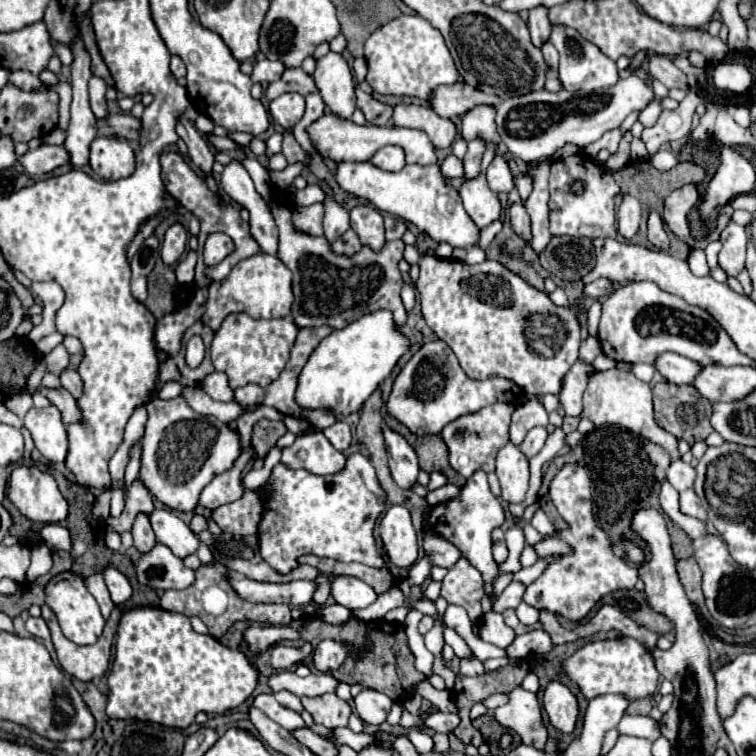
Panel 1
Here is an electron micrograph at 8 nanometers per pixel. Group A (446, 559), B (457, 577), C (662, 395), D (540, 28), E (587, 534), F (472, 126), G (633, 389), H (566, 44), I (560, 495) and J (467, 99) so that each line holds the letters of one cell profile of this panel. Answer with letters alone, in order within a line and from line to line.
A
B
C
D
E I
F
G
H
J

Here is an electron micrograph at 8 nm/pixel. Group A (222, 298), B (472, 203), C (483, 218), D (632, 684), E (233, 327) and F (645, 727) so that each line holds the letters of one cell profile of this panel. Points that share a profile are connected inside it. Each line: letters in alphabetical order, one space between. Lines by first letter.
A
B C
D
E
F

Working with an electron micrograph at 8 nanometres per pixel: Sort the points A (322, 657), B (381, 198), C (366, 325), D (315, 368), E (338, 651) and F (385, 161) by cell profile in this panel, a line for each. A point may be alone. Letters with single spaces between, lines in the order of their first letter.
A E
B
C D
F

